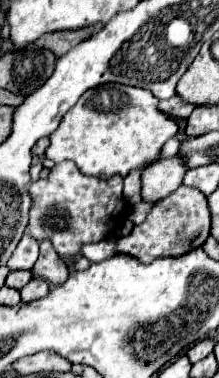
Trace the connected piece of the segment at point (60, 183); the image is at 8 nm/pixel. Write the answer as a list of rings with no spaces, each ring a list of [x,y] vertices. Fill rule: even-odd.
[[[70,160],[56,164],[48,178],[32,182],[28,192],[32,198],[28,222],[30,236],[34,236],[38,242],[50,240],[54,250],[64,258],[78,256],[84,244],[106,240],[106,236],[115,233],[118,217],[126,216],[122,178],[114,176],[112,180],[96,180],[82,174]]]

